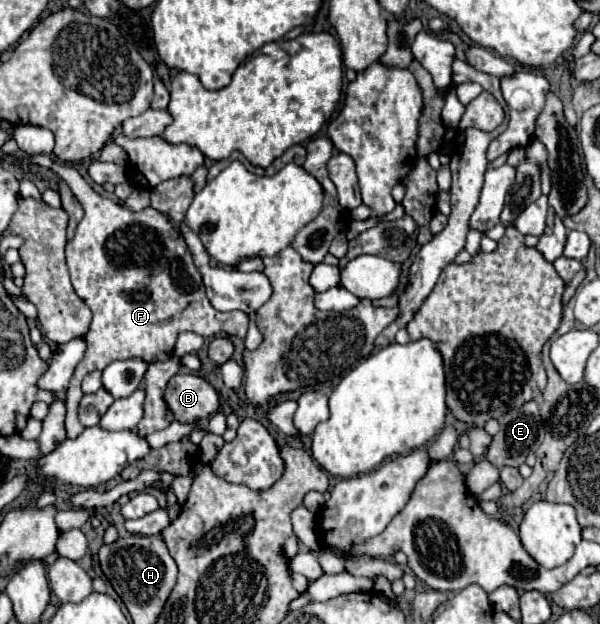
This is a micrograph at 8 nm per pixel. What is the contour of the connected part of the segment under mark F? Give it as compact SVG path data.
M56 162L52 170L72 188L84 208L76 236L66 244L72 286L92 310L92 324L84 336L88 348L66 392L66 436L76 438L84 430L76 410L82 398L80 382L88 372L104 370L110 362L126 358L140 358L148 364L166 360L172 356L180 332L194 332L202 338L218 334L244 338L248 316L238 310L214 310L206 298L204 282L190 248L168 216L152 206L132 212L116 200L102 198L74 168L60 162Z

